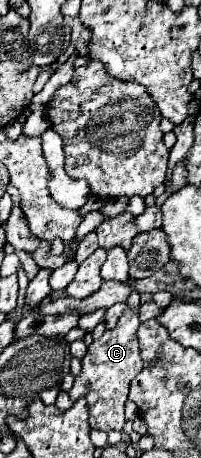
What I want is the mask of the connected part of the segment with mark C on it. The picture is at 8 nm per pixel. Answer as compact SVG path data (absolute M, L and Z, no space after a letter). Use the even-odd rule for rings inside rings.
M126 306L116 328L104 332L104 336L100 340L94 340L90 344L86 356L82 358L82 374L74 380L74 386L68 392L72 400L78 400L80 396L84 396L88 400L90 426L96 430L104 430L104 432L122 430L124 402L128 398L130 382L144 368L144 362L142 362L140 350L138 350L138 340L136 340L136 328L140 326L140 318L138 318L140 310L138 308L140 306L136 306L136 308Z

